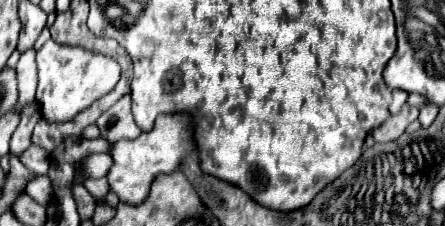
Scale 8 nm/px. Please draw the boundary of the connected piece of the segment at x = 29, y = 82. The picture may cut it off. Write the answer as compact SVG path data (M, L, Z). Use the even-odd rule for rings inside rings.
M30 48L28 52L24 52L16 64L16 72L18 72L18 91L19 98L16 108L22 108L26 102L30 102L34 98L36 92L36 62L34 62L36 50Z

